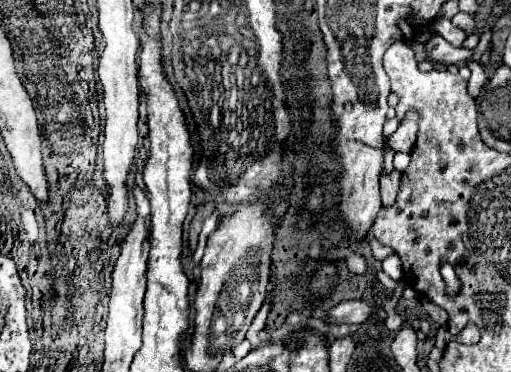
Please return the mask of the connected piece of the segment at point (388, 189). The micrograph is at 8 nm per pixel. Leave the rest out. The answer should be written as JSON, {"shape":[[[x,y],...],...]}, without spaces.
{"shape":[[[392,171],[390,175],[384,175],[380,179],[380,191],[382,191],[382,205],[384,207],[390,207],[394,201],[396,201],[396,195],[398,195],[398,185],[400,185],[400,171]]]}

